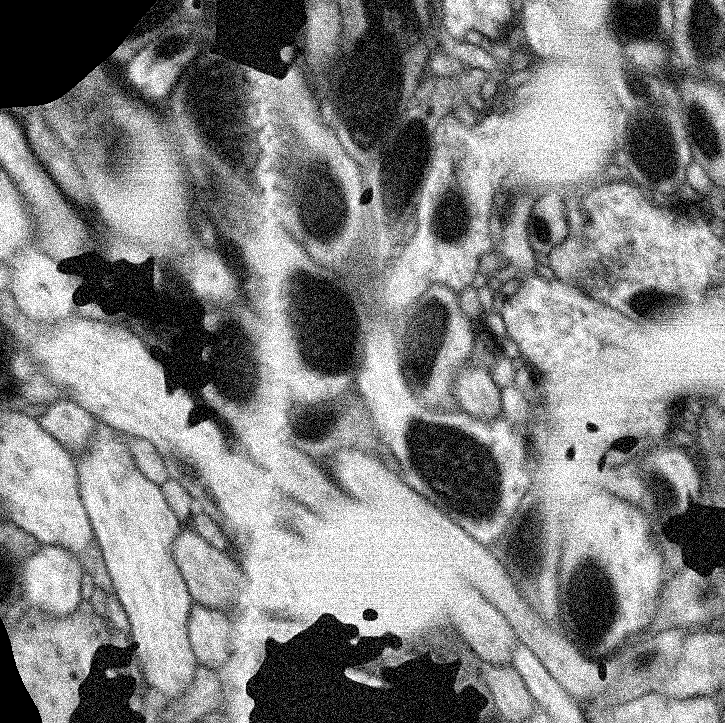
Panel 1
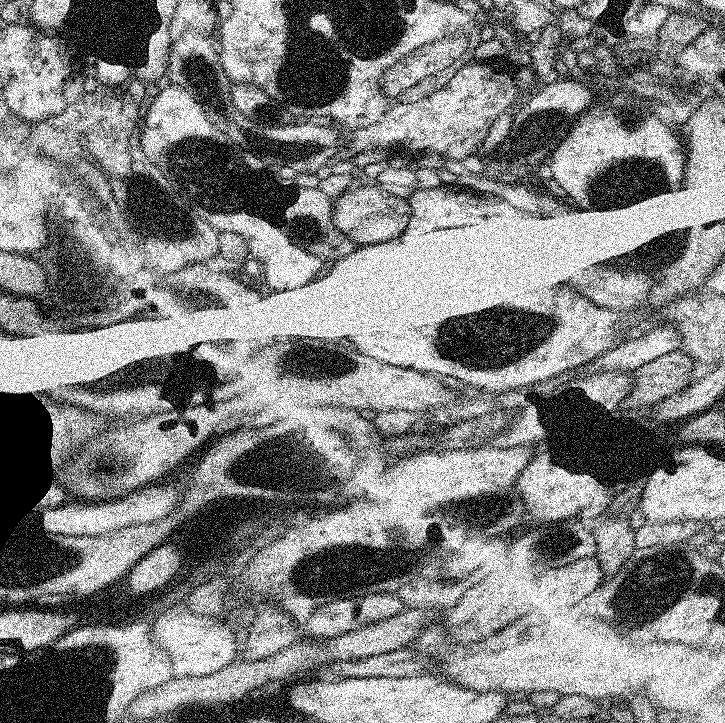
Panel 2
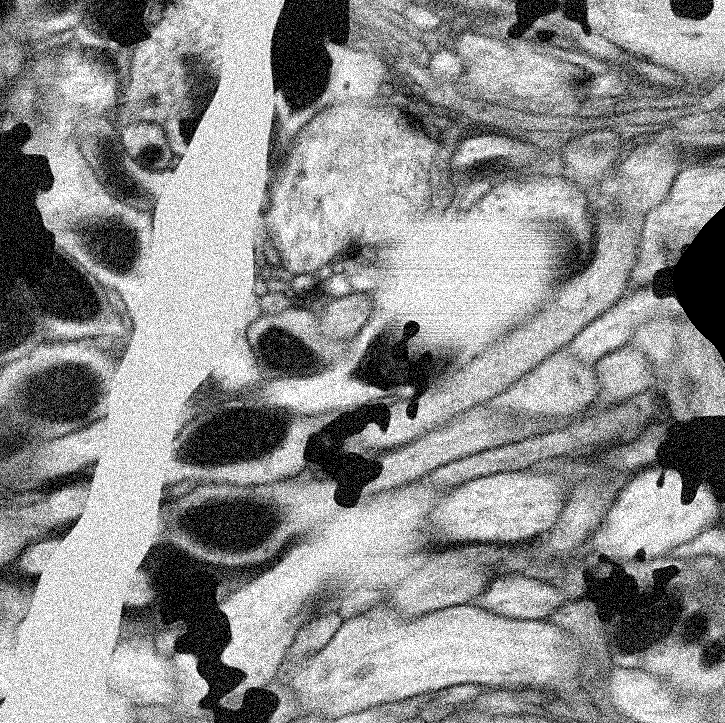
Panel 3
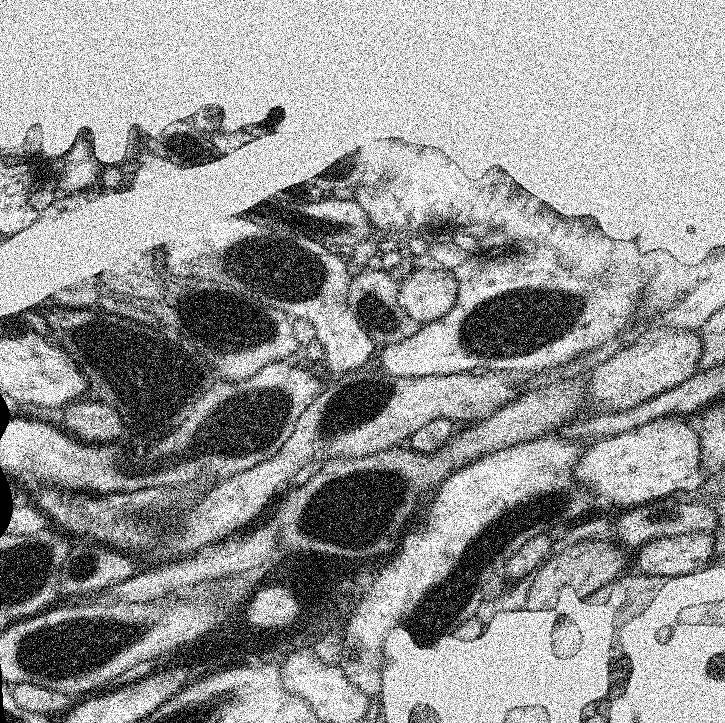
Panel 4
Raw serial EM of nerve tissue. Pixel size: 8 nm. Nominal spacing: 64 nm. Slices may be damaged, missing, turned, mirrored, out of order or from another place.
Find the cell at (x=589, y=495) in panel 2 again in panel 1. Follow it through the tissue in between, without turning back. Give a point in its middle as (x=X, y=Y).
(x=281, y=569)

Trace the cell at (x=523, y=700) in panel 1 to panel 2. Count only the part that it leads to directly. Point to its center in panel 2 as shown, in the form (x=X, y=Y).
(x=656, y=380)

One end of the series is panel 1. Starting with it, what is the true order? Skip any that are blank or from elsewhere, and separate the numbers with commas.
1, 3, 4, 2

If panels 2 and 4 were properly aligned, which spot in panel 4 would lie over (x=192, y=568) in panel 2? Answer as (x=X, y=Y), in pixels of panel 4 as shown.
(x=309, y=614)

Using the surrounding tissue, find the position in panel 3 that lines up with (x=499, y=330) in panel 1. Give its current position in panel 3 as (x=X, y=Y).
(x=306, y=281)

